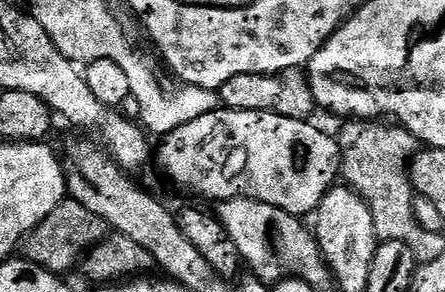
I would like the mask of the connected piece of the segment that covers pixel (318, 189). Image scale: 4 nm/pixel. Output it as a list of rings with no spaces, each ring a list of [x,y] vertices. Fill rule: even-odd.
[[[223,106],[166,134],[155,149],[154,160],[155,163],[160,163],[165,178],[170,183],[177,184],[184,192],[205,196],[212,202],[236,198],[254,199],[299,218],[306,217],[307,212],[308,215],[315,213],[324,195],[332,189],[340,176],[340,145],[335,135],[327,136],[308,120]]]

